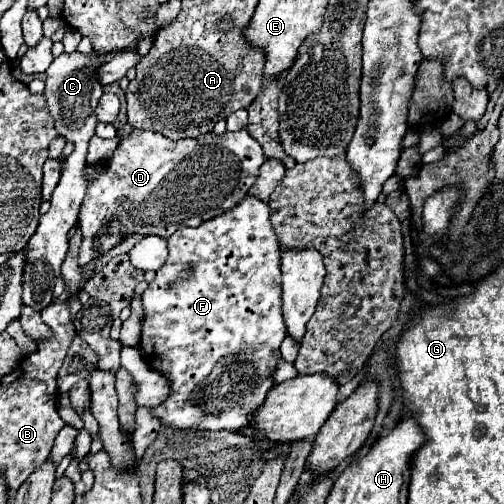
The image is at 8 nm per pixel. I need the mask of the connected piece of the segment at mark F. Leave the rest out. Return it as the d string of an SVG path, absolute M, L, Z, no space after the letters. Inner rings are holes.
M245 195L241 203L237 203L233 209L229 209L227 213L209 219L207 223L201 223L199 227L183 227L179 231L175 231L175 235L171 235L167 239L169 243L169 257L165 261L165 265L157 271L155 279L149 283L149 287L145 289L145 293L141 295L141 303L143 303L143 325L141 325L141 341L139 341L139 351L143 361L149 365L149 369L161 373L167 381L169 381L169 395L163 403L159 403L157 407L151 407L149 411L167 427L171 429L195 429L195 431L241 431L245 427L251 425L251 415L255 415L255 411L263 405L263 399L267 397L267 391L273 387L273 371L281 359L279 353L279 345L281 341L287 337L287 329L285 329L285 321L281 315L281 283L279 283L279 259L281 259L281 247L277 241L277 235L269 223L269 207L267 203L263 203L261 199L255 199L255 195ZM191 263L195 267L195 271L191 275L185 273L185 265Z

